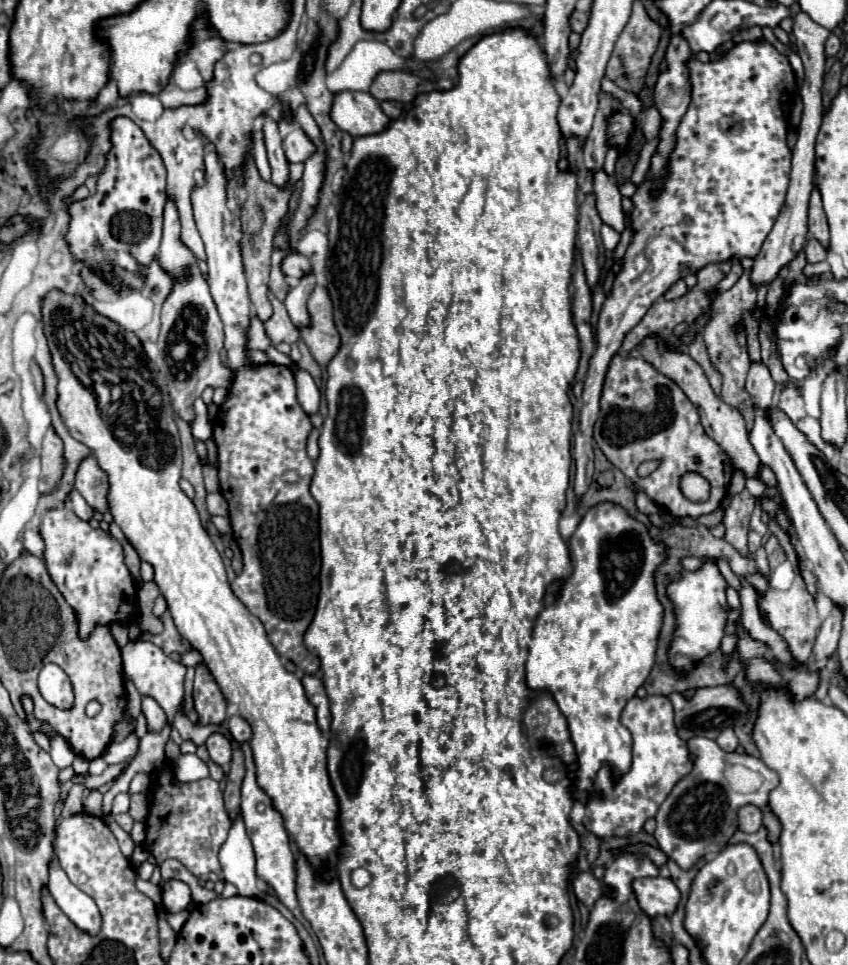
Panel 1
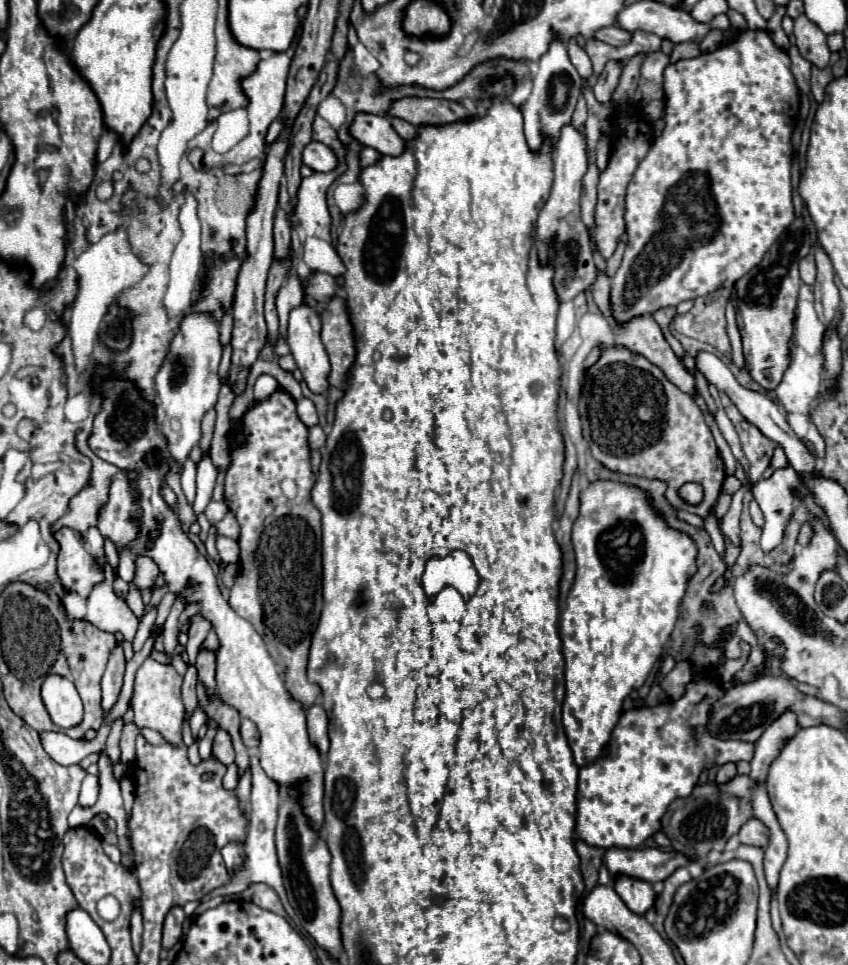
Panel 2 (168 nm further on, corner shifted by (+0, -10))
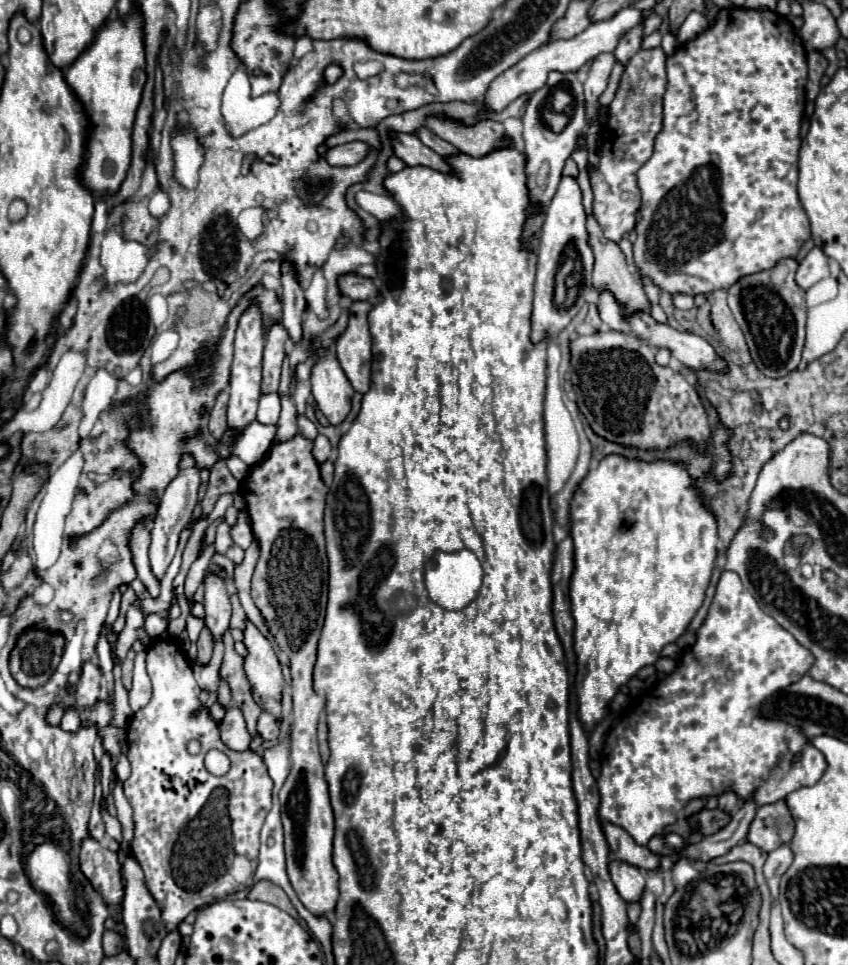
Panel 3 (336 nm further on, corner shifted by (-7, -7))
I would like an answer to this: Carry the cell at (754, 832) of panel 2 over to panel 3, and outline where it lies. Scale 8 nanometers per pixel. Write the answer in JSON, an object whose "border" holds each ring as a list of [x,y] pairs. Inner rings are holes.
{"border":[[[783,800],[761,806],[747,834],[747,840],[765,852],[771,852],[781,844],[791,842],[791,838],[793,838],[793,818]]]}

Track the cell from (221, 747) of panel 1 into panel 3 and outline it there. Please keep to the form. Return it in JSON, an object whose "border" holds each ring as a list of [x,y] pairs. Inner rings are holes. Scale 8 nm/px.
{"border":[[[231,706],[219,726],[221,730],[221,740],[225,742],[225,746],[229,746],[231,750],[235,752],[241,752],[241,750],[247,750],[249,744],[251,744],[251,738],[247,734],[247,728],[245,728],[245,720],[241,716],[241,712]]]}

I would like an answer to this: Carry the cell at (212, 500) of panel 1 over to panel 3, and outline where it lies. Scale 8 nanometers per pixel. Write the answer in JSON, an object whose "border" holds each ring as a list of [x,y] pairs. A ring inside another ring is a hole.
{"border":[[[256,539],[253,540],[251,546],[245,550],[245,556],[239,566],[235,566],[235,586],[237,586],[237,596],[239,596],[239,602],[247,614],[247,618],[271,640],[271,634],[267,632],[267,626],[261,618],[261,612],[255,608],[253,600],[251,600],[251,590],[249,590],[249,584],[251,584],[251,576],[253,576],[253,568],[257,564],[257,558],[259,558],[259,543]]]}

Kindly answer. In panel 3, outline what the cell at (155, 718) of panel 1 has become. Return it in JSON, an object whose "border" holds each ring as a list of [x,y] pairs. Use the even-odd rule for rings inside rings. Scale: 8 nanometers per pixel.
{"border":[[[159,640],[147,648],[147,674],[153,684],[153,698],[145,708],[133,714],[127,726],[127,742],[129,742],[127,758],[131,762],[131,778],[123,782],[123,790],[133,806],[133,820],[135,820],[133,852],[139,864],[143,866],[145,882],[151,896],[161,908],[165,930],[171,932],[193,910],[245,888],[245,884],[239,884],[231,874],[233,860],[235,856],[243,856],[251,862],[251,866],[255,866],[259,850],[259,832],[265,822],[265,816],[269,814],[273,782],[257,752],[253,750],[233,752],[221,742],[217,722],[211,720],[205,708],[201,706],[199,702],[201,688],[197,686],[191,664],[177,642]],[[195,710],[199,710],[197,718],[191,716]],[[189,740],[199,740],[201,744],[199,754],[191,756],[187,752]],[[213,748],[225,752],[231,760],[229,774],[221,778],[211,776],[203,766],[205,754]]]}

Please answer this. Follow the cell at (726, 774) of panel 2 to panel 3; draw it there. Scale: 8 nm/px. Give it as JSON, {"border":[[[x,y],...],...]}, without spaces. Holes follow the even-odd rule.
{"border":[[[727,790],[727,792],[723,792],[723,794],[719,796],[719,808],[721,808],[721,810],[733,812],[733,808],[737,806],[737,802],[739,802],[739,798],[737,798],[737,794],[735,794],[733,790]]]}

